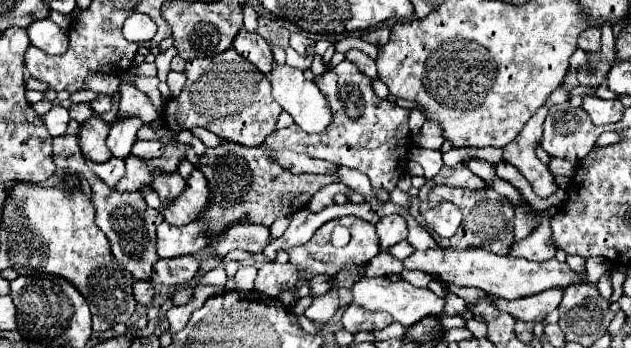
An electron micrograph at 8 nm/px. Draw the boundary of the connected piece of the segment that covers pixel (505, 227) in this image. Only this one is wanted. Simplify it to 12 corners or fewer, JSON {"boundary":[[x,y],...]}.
{"boundary":[[438,186],[430,204],[454,202],[460,230],[444,248],[508,254],[514,206],[494,188]]}

